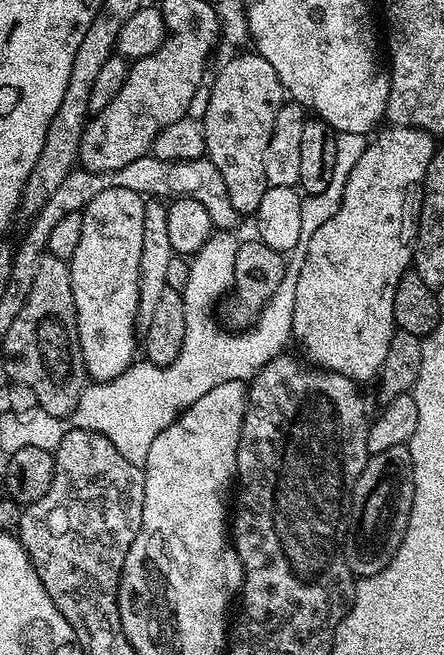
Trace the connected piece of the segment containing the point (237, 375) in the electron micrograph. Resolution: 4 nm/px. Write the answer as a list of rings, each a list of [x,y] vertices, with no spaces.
[[[188,264],[186,268],[186,282],[182,284],[182,295],[184,297],[184,309],[186,310],[186,334],[182,342],[182,350],[169,364],[163,366],[147,362],[133,363],[116,380],[107,382],[96,382],[96,392],[92,392],[92,420],[100,428],[99,431],[107,436],[108,441],[121,452],[130,462],[143,465],[148,456],[150,446],[162,430],[166,430],[173,424],[176,417],[184,409],[189,408],[202,394],[214,390],[222,382],[231,380],[243,380],[251,378],[259,372],[266,362],[270,362],[275,356],[281,355],[284,348],[293,339],[292,319],[294,318],[294,298],[298,290],[298,271],[285,271],[278,290],[268,299],[264,309],[254,321],[254,326],[249,327],[241,336],[231,336],[228,332],[216,332],[216,322],[212,318],[212,264],[208,264],[208,272],[200,272],[196,276],[196,268]]]

